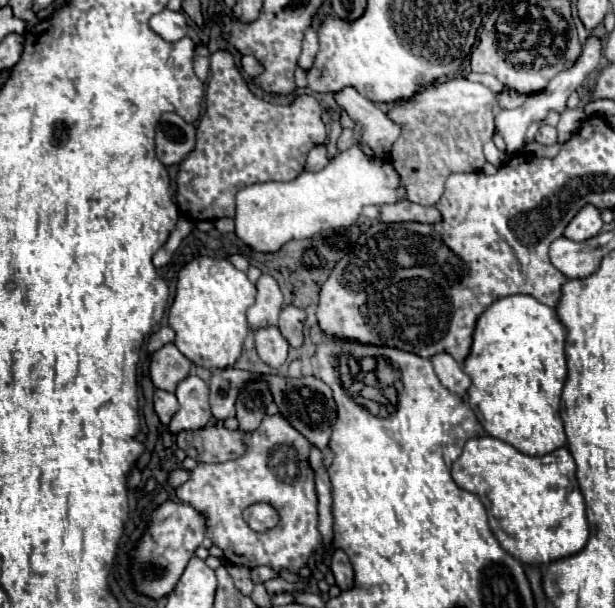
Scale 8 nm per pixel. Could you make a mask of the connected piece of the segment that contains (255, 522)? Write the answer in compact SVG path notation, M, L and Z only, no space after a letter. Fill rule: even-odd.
M254 504L248 510L244 510L244 518L248 522L248 526L256 532L264 532L276 526L278 522L278 514L272 506L268 504Z

